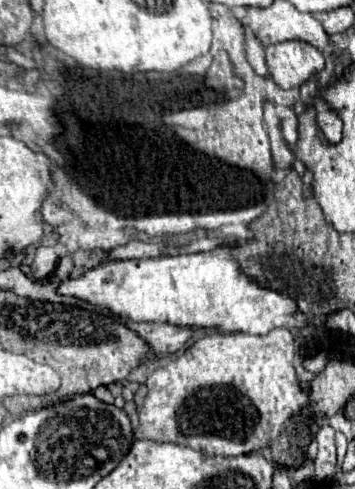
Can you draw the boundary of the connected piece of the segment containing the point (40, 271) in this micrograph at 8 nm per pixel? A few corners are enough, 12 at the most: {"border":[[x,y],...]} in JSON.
{"border":[[38,246],[32,276],[44,280],[56,270],[58,256],[50,246]]}

